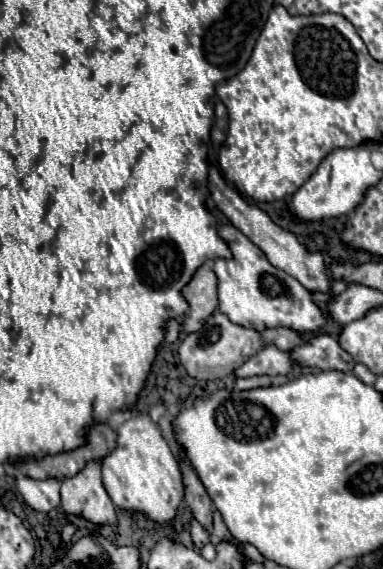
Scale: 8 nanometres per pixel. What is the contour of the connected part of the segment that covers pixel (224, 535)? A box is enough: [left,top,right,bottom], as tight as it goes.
[212,511,242,551]

